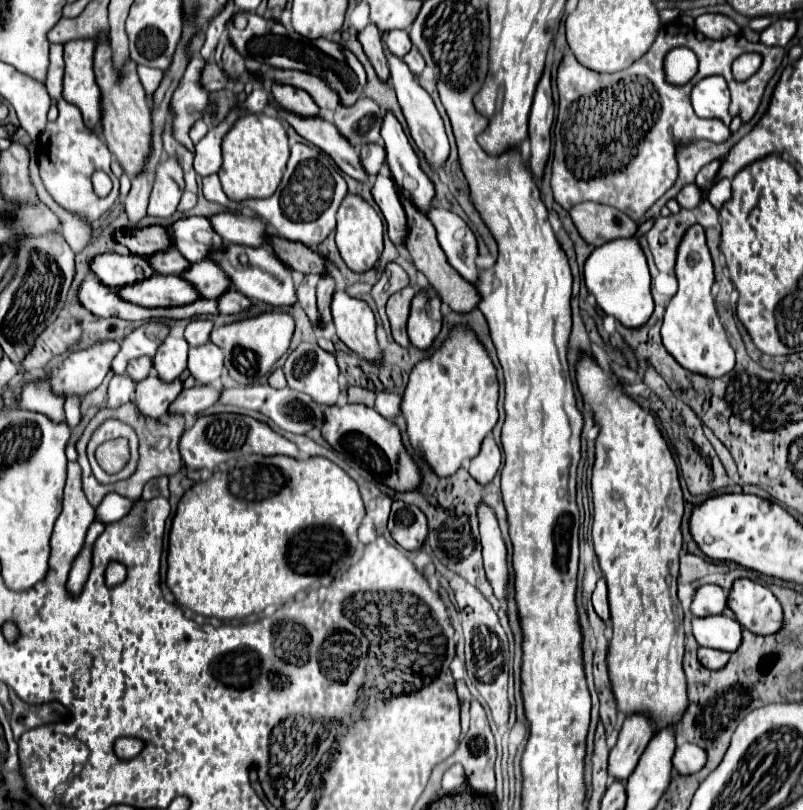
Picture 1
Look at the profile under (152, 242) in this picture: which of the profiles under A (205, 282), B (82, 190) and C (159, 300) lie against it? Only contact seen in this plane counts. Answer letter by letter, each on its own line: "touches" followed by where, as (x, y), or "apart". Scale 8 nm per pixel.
A: apart
B: apart
C: apart

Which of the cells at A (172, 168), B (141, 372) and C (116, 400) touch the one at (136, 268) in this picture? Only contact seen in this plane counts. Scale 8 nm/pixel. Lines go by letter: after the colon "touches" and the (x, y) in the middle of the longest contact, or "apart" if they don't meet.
A: apart
B: apart
C: apart

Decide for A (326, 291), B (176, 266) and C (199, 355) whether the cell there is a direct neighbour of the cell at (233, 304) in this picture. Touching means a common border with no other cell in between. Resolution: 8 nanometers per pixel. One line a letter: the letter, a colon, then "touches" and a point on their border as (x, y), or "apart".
A: apart
B: apart
C: apart

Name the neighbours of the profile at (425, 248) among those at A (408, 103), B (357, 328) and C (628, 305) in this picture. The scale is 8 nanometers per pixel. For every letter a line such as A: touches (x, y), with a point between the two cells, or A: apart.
A: apart
B: apart
C: apart

